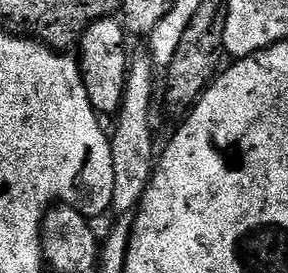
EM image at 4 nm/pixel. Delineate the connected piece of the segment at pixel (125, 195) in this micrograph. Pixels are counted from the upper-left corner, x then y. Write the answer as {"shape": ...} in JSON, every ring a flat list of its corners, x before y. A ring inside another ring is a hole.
{"shape":[[142,51,131,57,127,67,124,98,116,114,116,130,111,133,113,170,113,202,116,213,135,211,153,176,156,167,156,148,152,132,152,96,154,94,156,68,149,53]]}

